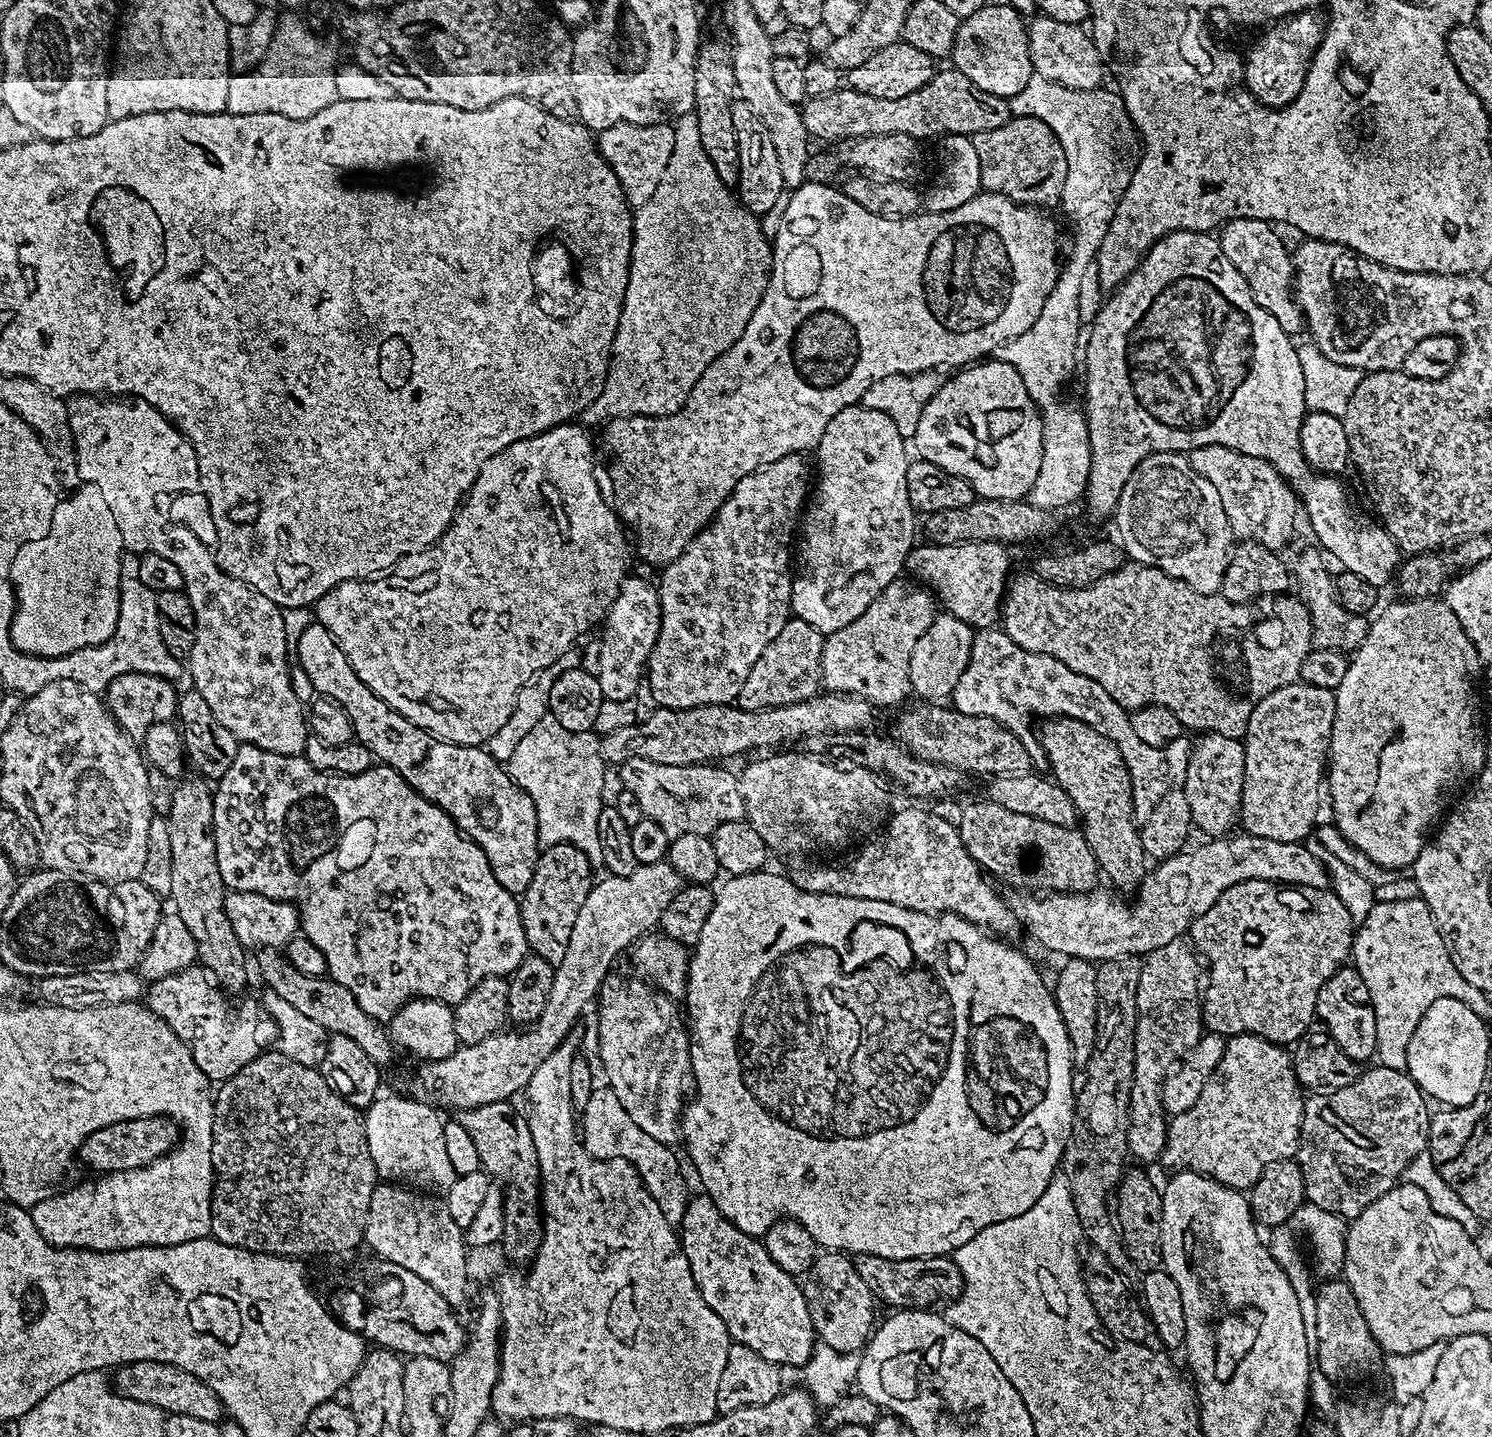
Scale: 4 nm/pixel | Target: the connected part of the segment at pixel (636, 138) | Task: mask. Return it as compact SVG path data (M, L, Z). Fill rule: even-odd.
M672 122L651 126L627 124L624 128L605 131L602 136L604 155L617 173L628 180L633 196L644 206L653 204L658 194L662 194L662 186L666 186L666 178L670 178L670 166L674 166L678 154L679 141L680 129Z

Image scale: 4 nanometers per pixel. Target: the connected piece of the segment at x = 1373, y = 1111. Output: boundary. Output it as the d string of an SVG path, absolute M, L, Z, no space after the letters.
M1376 1064L1372 1069L1366 1071L1358 1080L1348 1086L1342 1086L1334 1089L1330 1096L1319 1106L1316 1113L1311 1113L1306 1126L1306 1136L1310 1138L1310 1156L1308 1162L1312 1172L1312 1198L1311 1203L1320 1207L1324 1211L1337 1214L1344 1218L1355 1218L1375 1200L1386 1195L1396 1185L1397 1180L1405 1173L1405 1170L1413 1161L1421 1157L1422 1151L1427 1151L1430 1144L1430 1120L1432 1117L1432 1108L1429 1108L1426 1096L1419 1084L1401 1067L1390 1066L1387 1064Z

